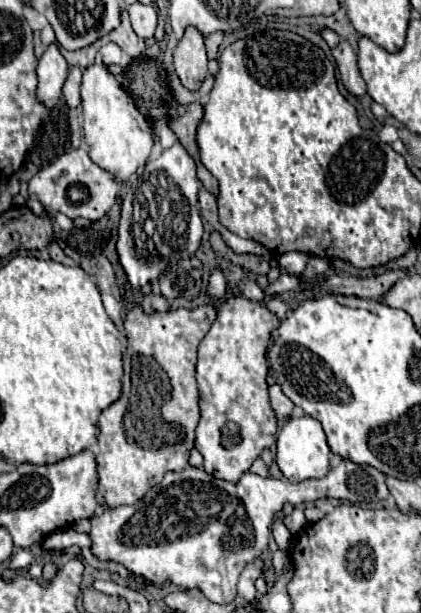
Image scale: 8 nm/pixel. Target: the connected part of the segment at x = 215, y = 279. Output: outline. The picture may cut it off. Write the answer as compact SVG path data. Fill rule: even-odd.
M215 269L209 277L209 287L207 287L209 295L213 297L225 297L225 279L223 279L223 273L219 269Z

